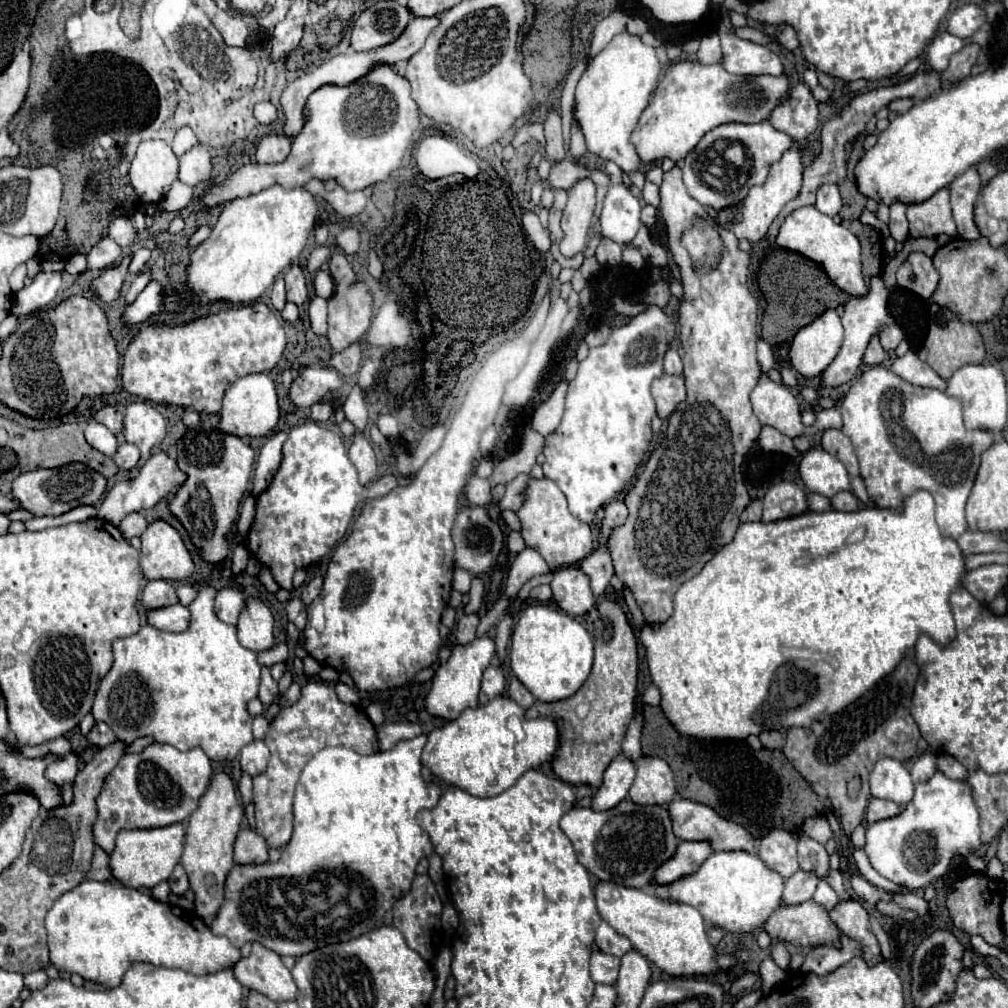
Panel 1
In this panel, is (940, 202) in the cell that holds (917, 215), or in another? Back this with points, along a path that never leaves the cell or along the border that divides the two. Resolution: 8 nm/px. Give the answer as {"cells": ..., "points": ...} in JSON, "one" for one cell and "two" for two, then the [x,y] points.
{"cells":"one","points":[[933,202]]}

